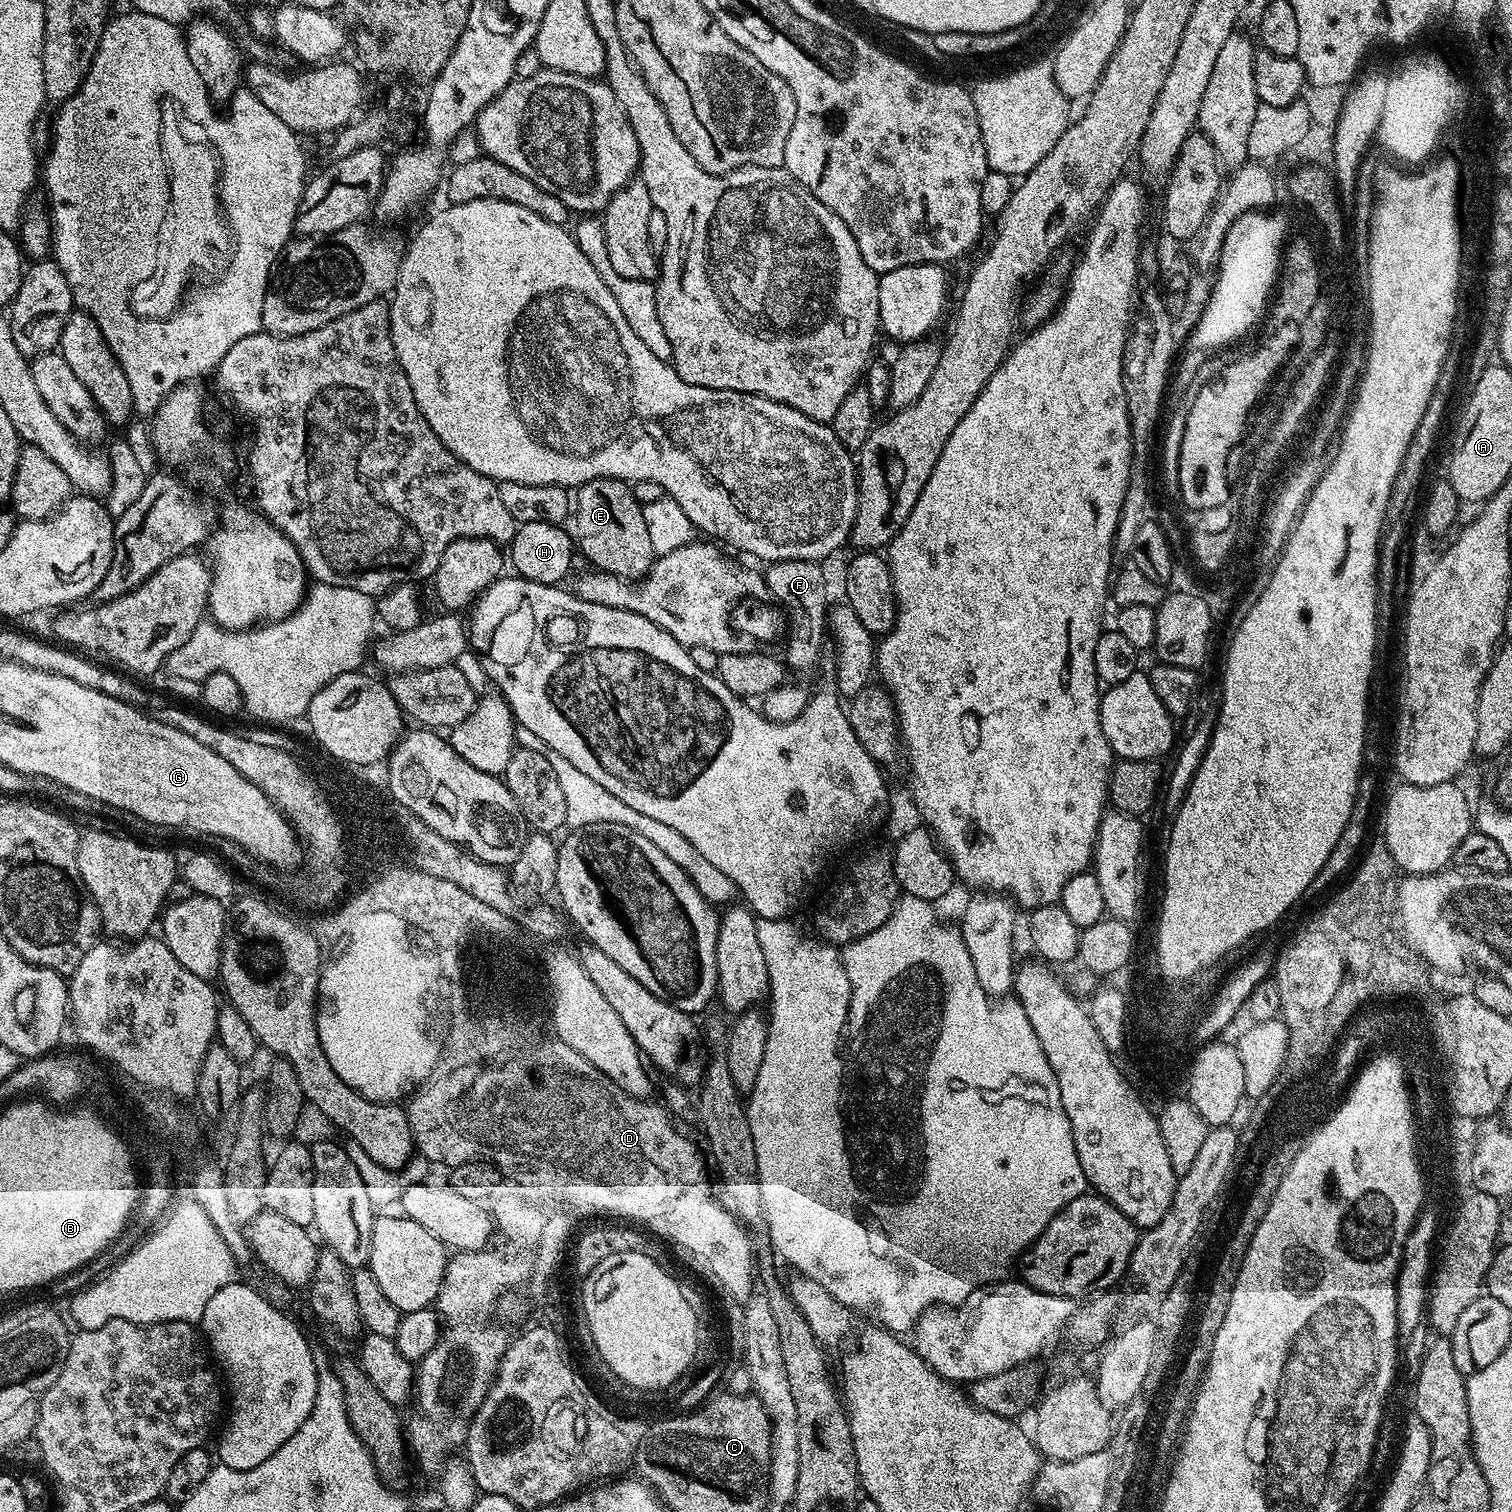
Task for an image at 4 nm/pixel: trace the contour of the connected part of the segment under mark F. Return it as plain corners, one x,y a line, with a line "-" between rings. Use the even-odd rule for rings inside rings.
782,560
769,563
765,568
768,569
763,569
762,575
768,584
771,599
786,613
788,645
784,648
783,659
789,669
797,668
804,672
819,662
824,640
826,644
830,611
828,580
820,569
823,567
814,560

